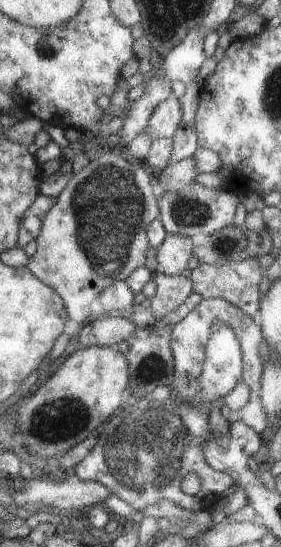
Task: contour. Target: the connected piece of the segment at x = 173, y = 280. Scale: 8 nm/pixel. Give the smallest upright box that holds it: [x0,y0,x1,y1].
[150,272,193,320]

